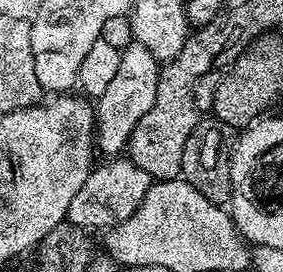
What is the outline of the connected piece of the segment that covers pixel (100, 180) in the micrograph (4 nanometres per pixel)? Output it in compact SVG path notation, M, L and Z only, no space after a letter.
M115 156L104 162L107 162L104 166L96 165L91 171L85 184L78 189L77 196L70 201L66 214L66 221L74 226L82 226L88 232L103 232L129 220L129 216L137 212L141 200L145 200L153 181L149 172L145 172L145 168L137 168L130 157Z

